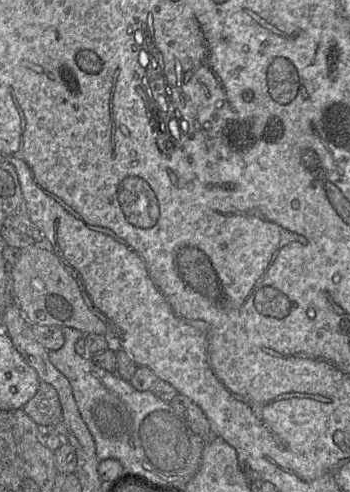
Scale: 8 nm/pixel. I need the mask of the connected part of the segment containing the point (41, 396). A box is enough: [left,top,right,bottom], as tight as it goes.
[23,381,67,441]

